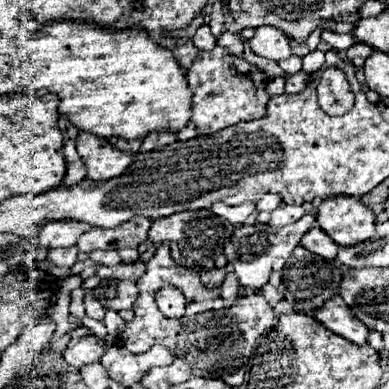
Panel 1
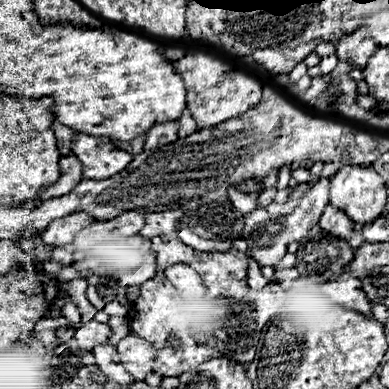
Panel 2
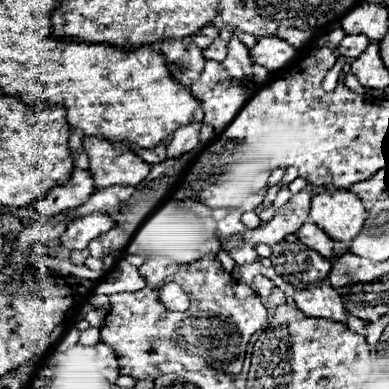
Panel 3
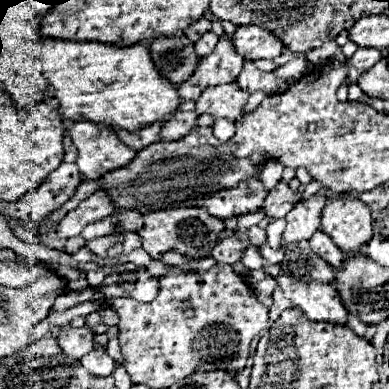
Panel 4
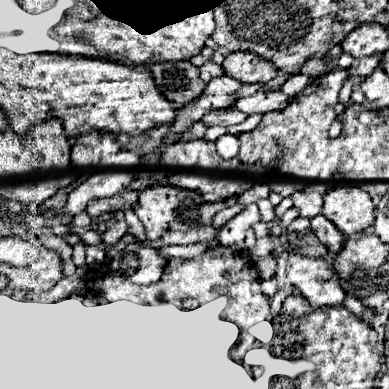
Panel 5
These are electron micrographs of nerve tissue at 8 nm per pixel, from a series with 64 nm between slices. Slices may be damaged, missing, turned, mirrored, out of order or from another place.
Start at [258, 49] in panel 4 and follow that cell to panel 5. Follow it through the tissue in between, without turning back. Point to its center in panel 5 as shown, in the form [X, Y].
[244, 67]

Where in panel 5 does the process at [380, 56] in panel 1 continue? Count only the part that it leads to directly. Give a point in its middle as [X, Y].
[378, 88]

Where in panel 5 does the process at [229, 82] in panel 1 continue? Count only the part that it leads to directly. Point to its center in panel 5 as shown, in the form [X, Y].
[228, 117]

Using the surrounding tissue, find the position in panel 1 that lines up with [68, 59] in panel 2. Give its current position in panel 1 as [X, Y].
[71, 62]

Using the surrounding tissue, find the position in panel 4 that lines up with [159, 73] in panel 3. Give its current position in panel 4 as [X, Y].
[149, 65]

